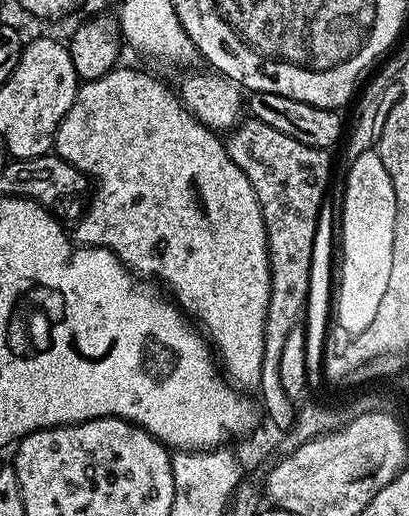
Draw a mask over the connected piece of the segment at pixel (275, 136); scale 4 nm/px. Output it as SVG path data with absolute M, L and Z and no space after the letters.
M248 121L227 138L227 149L231 160L235 160L238 168L247 176L261 205L261 216L265 222L269 248L269 294L259 378L273 378L279 374L283 344L287 344L287 332L293 325L291 314L298 306L300 309L308 296L312 244L317 217L326 201L331 154L329 150L299 144L299 140L291 140L291 136L283 136L283 132L262 122Z

